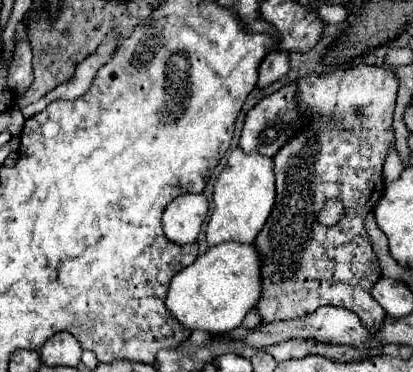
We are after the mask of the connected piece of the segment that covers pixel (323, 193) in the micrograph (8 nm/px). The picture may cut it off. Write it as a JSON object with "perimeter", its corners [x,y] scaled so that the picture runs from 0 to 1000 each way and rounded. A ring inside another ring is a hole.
{"perimeter":[[[874,172],[845,188],[811,188],[719,215],[714,280],[724,280],[719,290],[743,323],[661,419],[671,532],[656,581],[613,651],[632,699],[632,801],[617,823],[632,871],[738,855],[772,823],[801,817],[860,839],[898,898],[918,892],[927,876],[937,839],[898,796],[898,774],[923,747],[923,715],[884,618],[884,581],[913,554],[913,538],[927,522],[923,452],[937,398],[956,376],[947,344],[956,263],[961,210],[952,188],[913,177]],[[797,538],[826,538],[835,554],[826,591],[806,608],[787,608],[768,591],[768,570],[777,570]]]}

